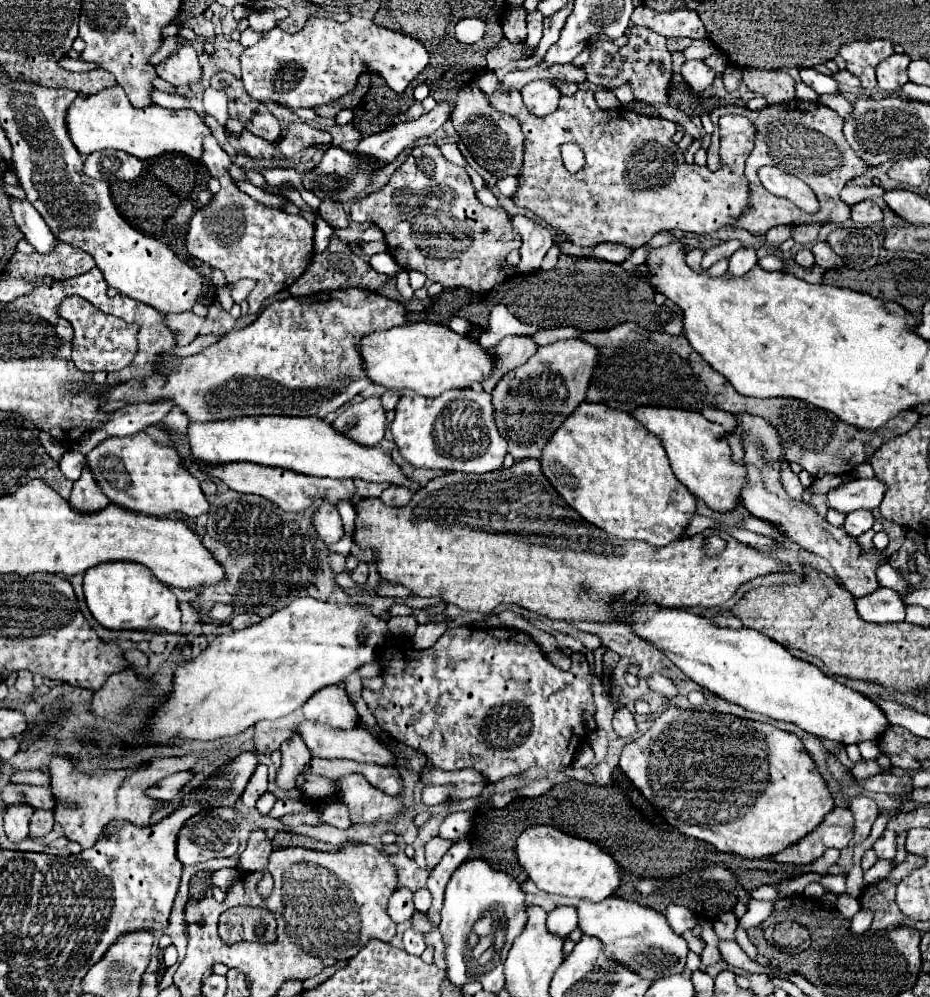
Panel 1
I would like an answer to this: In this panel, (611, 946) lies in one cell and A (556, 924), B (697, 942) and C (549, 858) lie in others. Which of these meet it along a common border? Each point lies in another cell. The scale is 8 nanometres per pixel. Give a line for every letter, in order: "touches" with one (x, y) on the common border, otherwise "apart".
A: touches (577, 916)
B: touches (686, 942)
C: touches (600, 900)

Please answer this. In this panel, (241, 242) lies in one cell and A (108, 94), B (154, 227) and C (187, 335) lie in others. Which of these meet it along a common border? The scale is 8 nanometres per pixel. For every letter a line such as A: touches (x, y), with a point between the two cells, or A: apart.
A: touches (203, 146)
B: touches (192, 216)
C: apart

